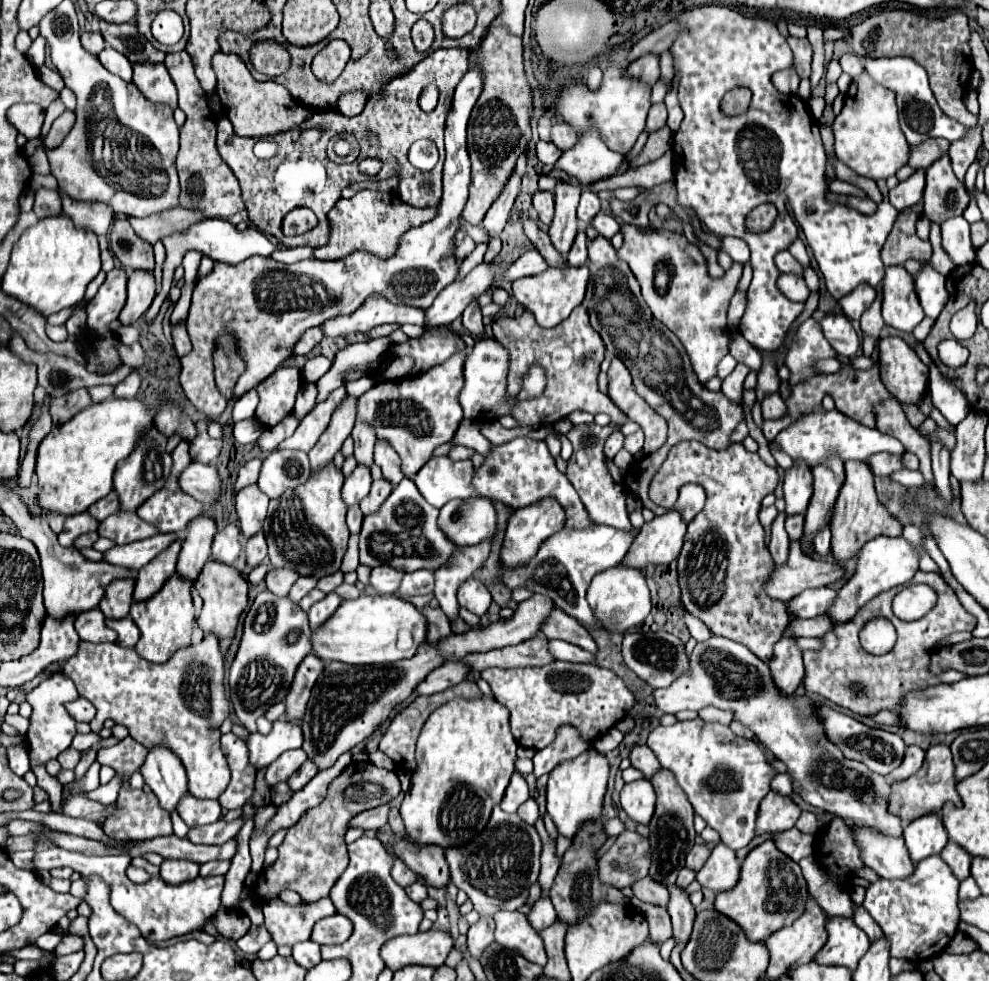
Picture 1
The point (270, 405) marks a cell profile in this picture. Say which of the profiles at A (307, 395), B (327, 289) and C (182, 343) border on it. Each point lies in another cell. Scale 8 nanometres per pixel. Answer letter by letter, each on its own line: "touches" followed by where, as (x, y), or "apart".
A: touches (296, 397)
B: touches (268, 376)
C: apart

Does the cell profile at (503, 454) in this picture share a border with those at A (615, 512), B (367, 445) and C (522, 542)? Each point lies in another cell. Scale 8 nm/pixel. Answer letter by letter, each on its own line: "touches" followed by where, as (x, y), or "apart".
A: touches (580, 499)
B: apart
C: touches (544, 498)

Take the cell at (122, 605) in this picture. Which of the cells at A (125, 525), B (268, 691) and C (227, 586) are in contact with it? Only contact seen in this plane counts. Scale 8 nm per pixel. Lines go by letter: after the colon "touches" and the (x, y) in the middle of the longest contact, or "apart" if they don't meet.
A: apart
B: apart
C: apart

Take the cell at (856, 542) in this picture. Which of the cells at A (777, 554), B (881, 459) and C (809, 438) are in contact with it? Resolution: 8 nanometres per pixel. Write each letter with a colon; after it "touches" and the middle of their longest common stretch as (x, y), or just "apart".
A: apart
B: touches (871, 469)
C: touches (855, 459)

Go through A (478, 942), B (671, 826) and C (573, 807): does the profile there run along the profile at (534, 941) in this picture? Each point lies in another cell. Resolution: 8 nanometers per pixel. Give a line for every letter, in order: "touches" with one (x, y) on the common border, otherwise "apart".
A: touches (494, 927)
B: apart
C: apart

